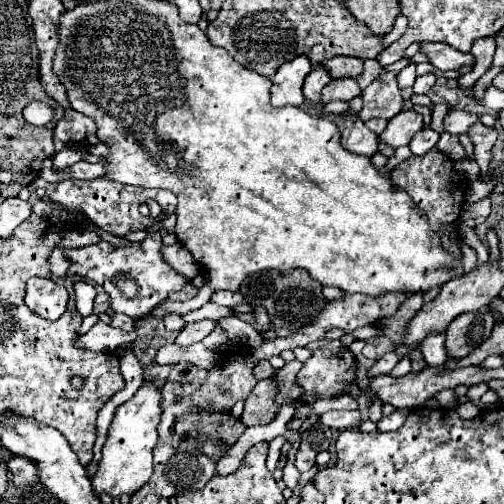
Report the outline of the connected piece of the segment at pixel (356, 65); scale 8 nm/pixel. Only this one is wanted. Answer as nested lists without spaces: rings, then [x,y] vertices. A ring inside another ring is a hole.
[[[336,56],[320,64],[332,78],[358,78],[362,74],[362,60],[350,56]]]

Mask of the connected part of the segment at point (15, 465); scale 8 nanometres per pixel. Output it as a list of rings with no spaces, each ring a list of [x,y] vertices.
[[[12,456],[12,460],[8,460],[8,468],[16,486],[30,486],[36,480],[36,466],[32,466],[32,462],[28,462],[26,458]]]

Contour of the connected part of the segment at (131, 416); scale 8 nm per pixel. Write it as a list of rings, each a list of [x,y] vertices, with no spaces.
[[[144,380],[140,390],[130,400],[118,406],[114,420],[110,424],[110,430],[108,430],[108,440],[102,448],[102,460],[98,464],[98,472],[92,480],[94,494],[106,492],[114,498],[122,494],[134,494],[152,476],[152,450],[158,440],[156,426],[162,414],[160,390],[162,388],[156,386],[152,380]]]

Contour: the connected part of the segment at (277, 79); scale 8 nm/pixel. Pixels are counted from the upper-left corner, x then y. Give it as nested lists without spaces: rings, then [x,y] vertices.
[[[296,56],[290,62],[284,62],[284,66],[280,66],[276,70],[276,74],[272,76],[272,88],[270,88],[270,96],[272,96],[272,106],[300,106],[304,102],[302,96],[302,84],[304,78],[310,74],[312,64],[308,58],[304,56]]]

